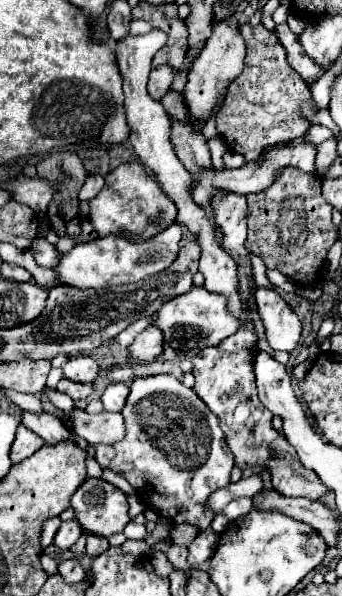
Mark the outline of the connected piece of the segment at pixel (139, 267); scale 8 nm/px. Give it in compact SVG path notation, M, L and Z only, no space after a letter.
M172 223L158 235L140 243L132 241L124 233L110 233L106 237L96 237L92 241L78 243L72 247L72 251L68 251L62 257L60 265L56 267L60 275L58 283L66 283L78 289L88 289L88 287L104 289L112 285L130 285L130 283L142 281L154 273L164 271L166 267L174 263L174 259L178 257L180 239L182 239L182 225Z

